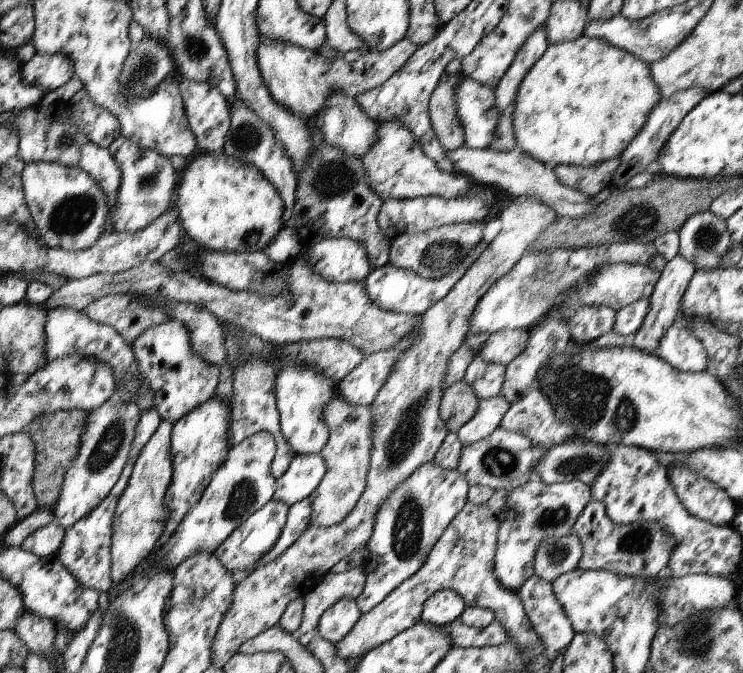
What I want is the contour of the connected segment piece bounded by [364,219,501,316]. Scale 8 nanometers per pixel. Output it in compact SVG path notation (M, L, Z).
M500 219L484 220L484 238L467 254L467 257L447 275L440 278L429 279L417 274L412 269L399 269L394 265L386 264L380 268L374 269L365 278L366 290L369 294L369 299L376 303L378 307L387 311L419 314L422 316L430 307L433 307L439 300L442 300L452 287L466 274L468 268L477 259L477 256L488 248L488 245L496 238L496 235L501 231Z

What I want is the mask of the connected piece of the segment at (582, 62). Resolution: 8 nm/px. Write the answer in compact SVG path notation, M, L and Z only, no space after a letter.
M582 34L576 40L550 45L521 82L513 112L517 146L551 167L594 166L621 156L661 98L661 90L652 78L648 63L605 40Z

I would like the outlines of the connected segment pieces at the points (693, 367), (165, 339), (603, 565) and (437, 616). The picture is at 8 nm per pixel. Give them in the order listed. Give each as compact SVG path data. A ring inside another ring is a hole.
M675 322L669 327L655 348L655 354L670 366L685 373L707 370L708 357L705 346L692 330Z
M168 319L150 327L134 339L132 348L141 377L153 390L155 408L165 421L174 424L215 396L219 386L219 366L195 355L190 329L184 323Z
M590 499L574 524L574 533L581 540L582 556L577 567L582 570L604 570L617 575L654 579L666 572L668 559L675 541L666 535L661 523L656 521L638 521L627 525L614 524L605 511L604 503Z
M441 590L423 604L421 620L435 625L446 626L458 620L466 608L464 599L453 590Z

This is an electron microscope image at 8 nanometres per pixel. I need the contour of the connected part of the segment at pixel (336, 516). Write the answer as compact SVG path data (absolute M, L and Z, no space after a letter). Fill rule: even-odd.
M340 396L332 397L323 406L322 418L329 428L329 435L319 455L324 459L324 478L310 498L312 514L308 527L329 527L340 523L354 509L364 492L370 464L373 416L370 405L351 405Z

